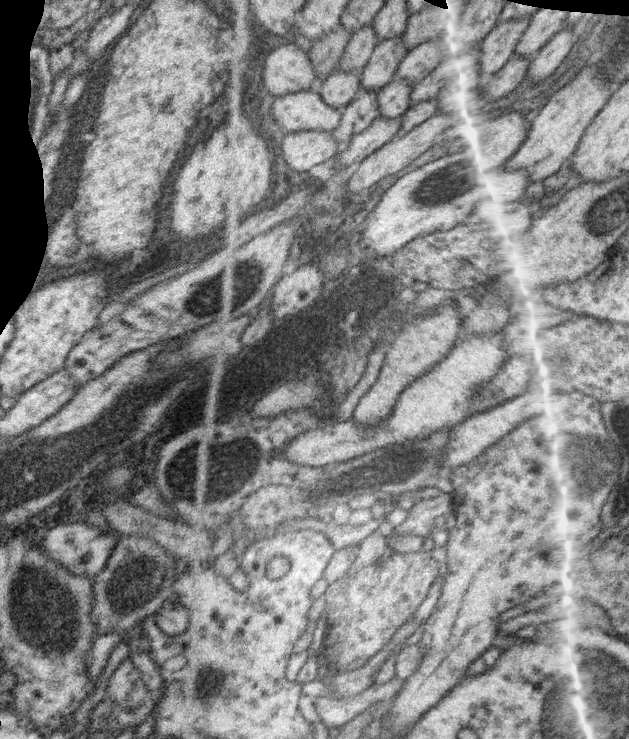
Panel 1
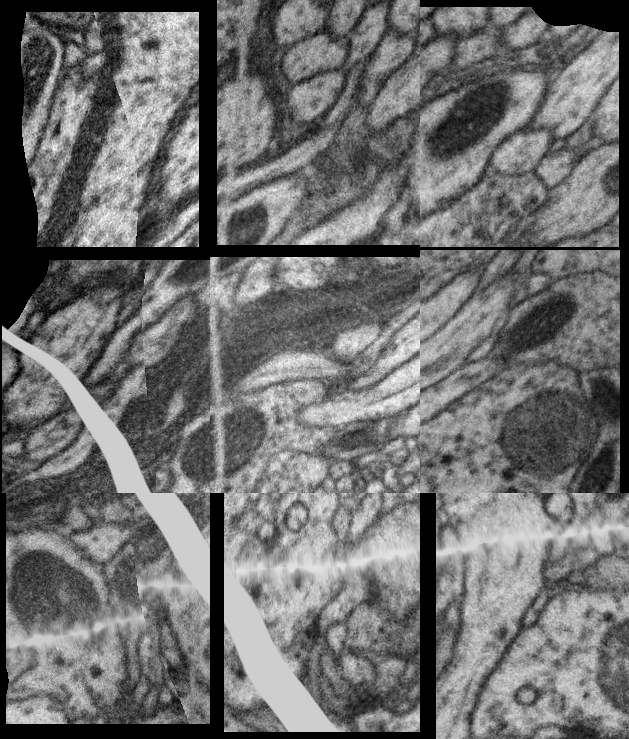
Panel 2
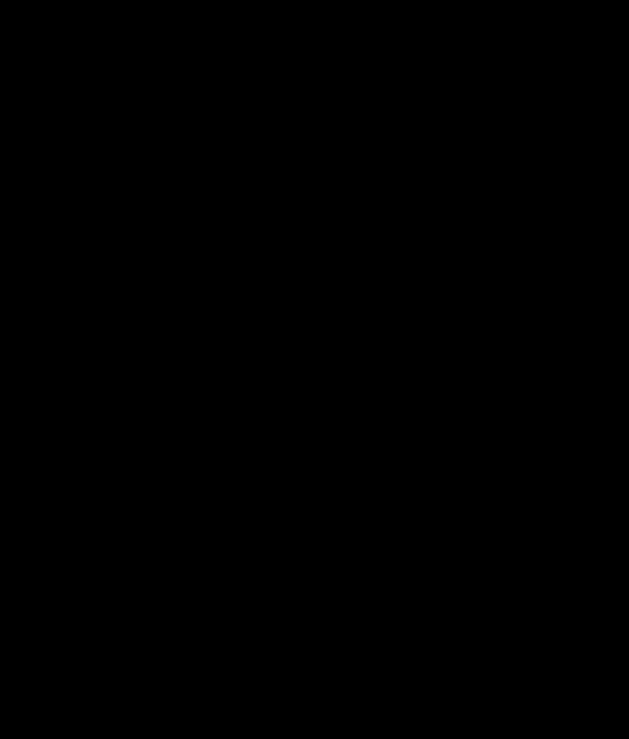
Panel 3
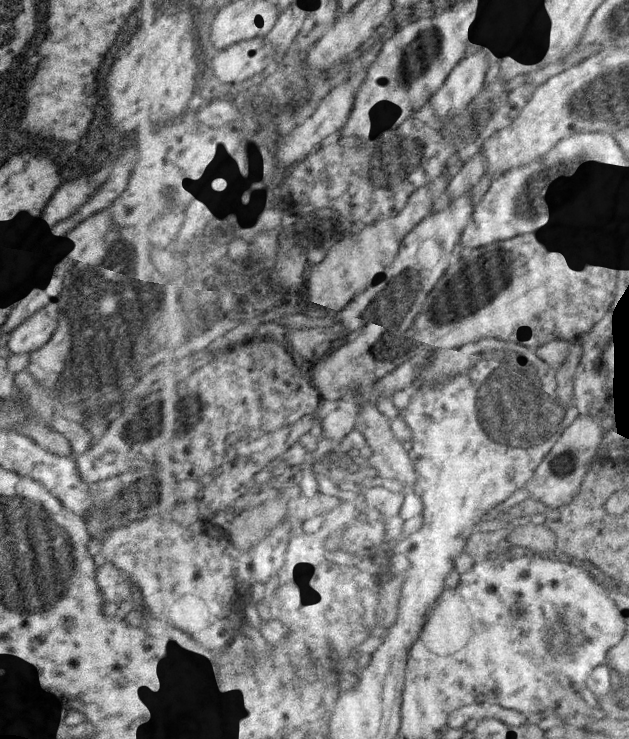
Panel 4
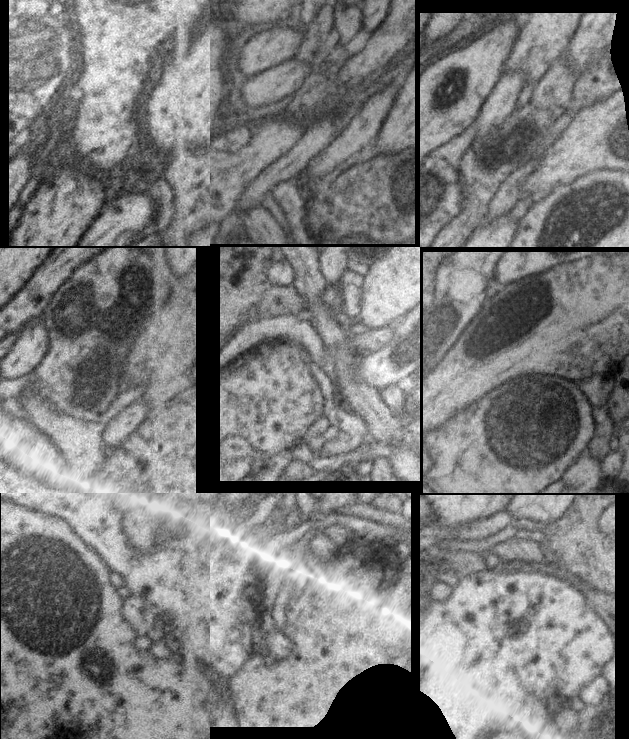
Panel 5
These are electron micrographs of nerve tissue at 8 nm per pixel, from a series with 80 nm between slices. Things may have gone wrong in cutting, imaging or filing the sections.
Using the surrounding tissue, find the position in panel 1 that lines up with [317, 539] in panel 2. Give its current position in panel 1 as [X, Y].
[302, 587]

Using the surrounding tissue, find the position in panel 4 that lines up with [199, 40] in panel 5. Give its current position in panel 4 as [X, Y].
[166, 7]

